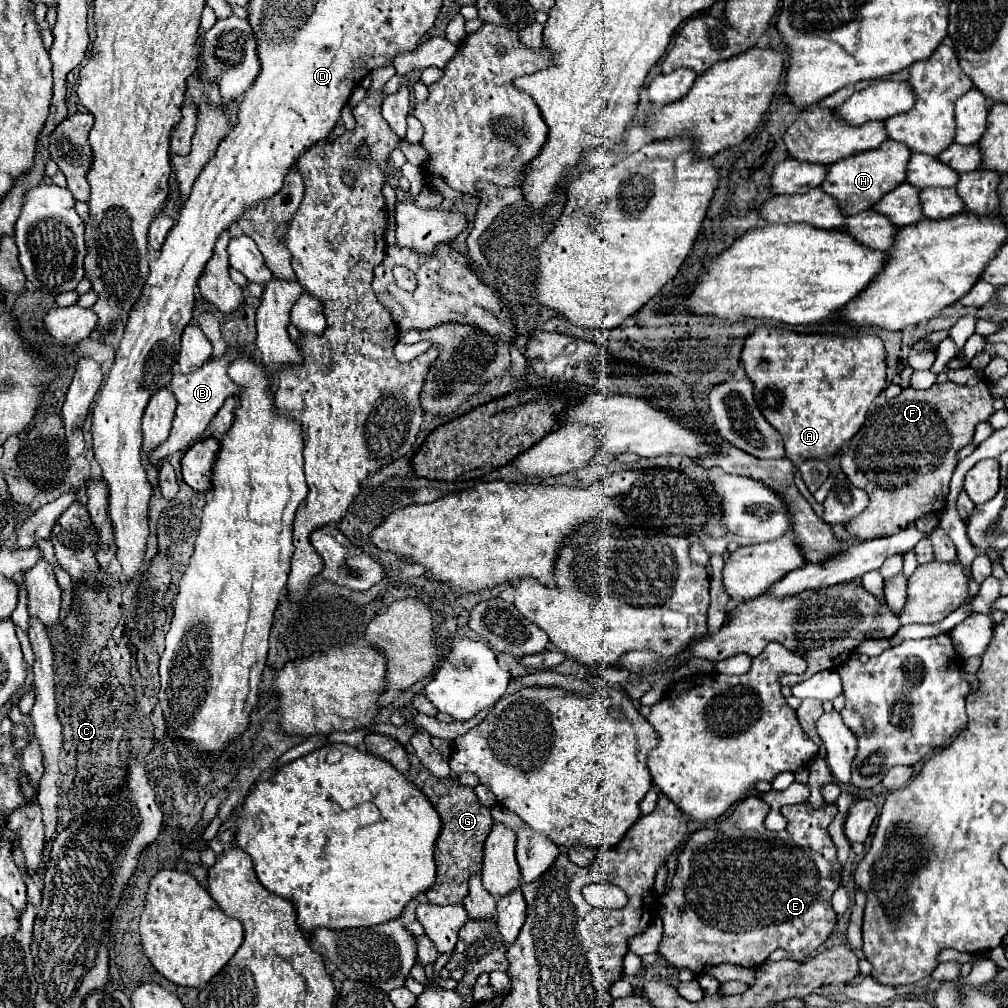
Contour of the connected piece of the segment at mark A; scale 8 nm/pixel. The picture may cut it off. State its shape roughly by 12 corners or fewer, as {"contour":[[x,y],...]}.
{"contour":[[757,327],[741,363],[787,457],[833,457],[885,389],[877,335]]}

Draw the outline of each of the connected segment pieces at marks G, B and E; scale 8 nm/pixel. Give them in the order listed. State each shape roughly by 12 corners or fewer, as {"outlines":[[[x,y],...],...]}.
{"outlines":[[[421,763],[409,779],[443,827],[431,903],[457,905],[481,871],[491,809]],[[227,353],[195,373],[175,373],[177,411],[167,441],[147,453],[151,467],[203,435],[225,397],[239,395],[227,377]],[[743,799],[659,899],[669,965],[807,961],[835,929],[835,805]]]}

